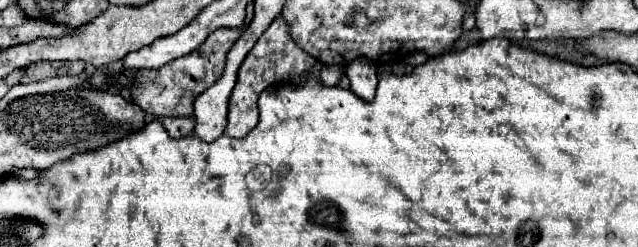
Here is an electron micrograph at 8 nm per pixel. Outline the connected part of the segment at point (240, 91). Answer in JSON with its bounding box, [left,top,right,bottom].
[225,16,315,138]

